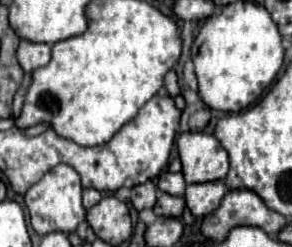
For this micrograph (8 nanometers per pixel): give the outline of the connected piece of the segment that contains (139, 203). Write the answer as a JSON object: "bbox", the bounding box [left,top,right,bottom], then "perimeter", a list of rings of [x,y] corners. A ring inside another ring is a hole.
{"bbox":[131,181,157,211],"perimeter":[[[147,181],[147,183],[131,189],[131,203],[137,211],[153,209],[155,201],[157,201],[157,187],[155,187],[153,181]]]}

